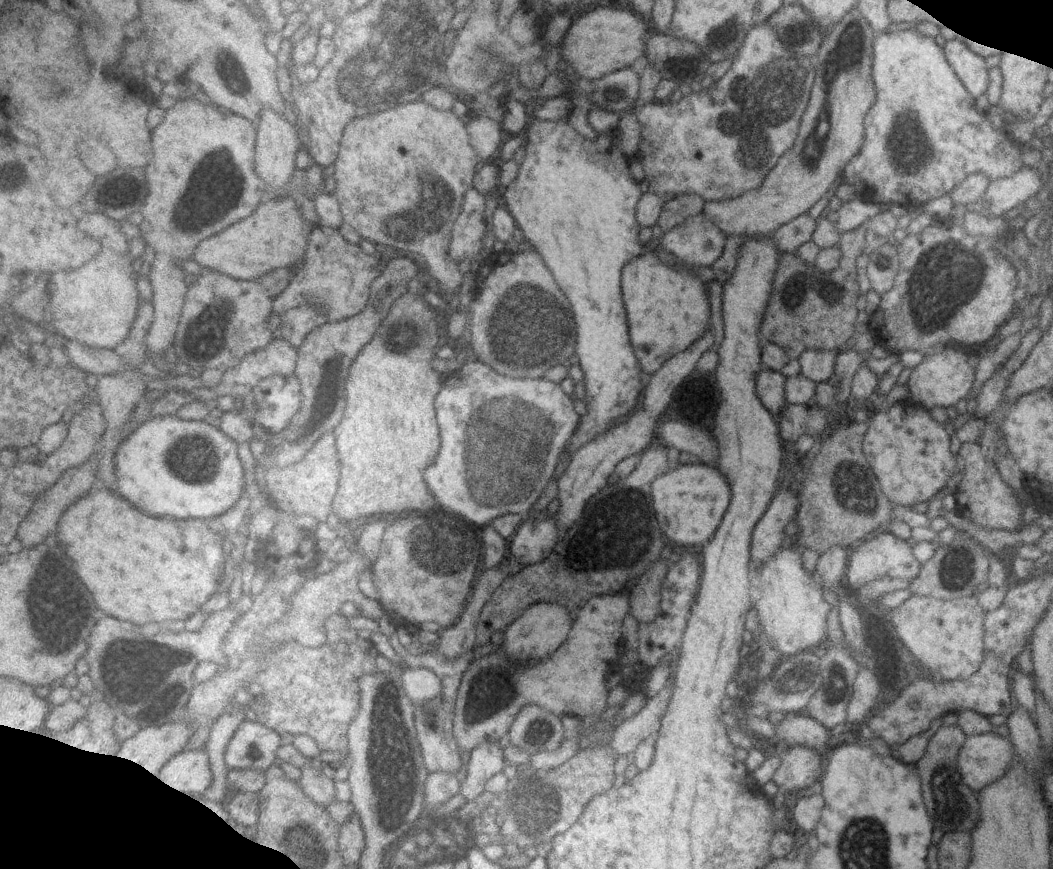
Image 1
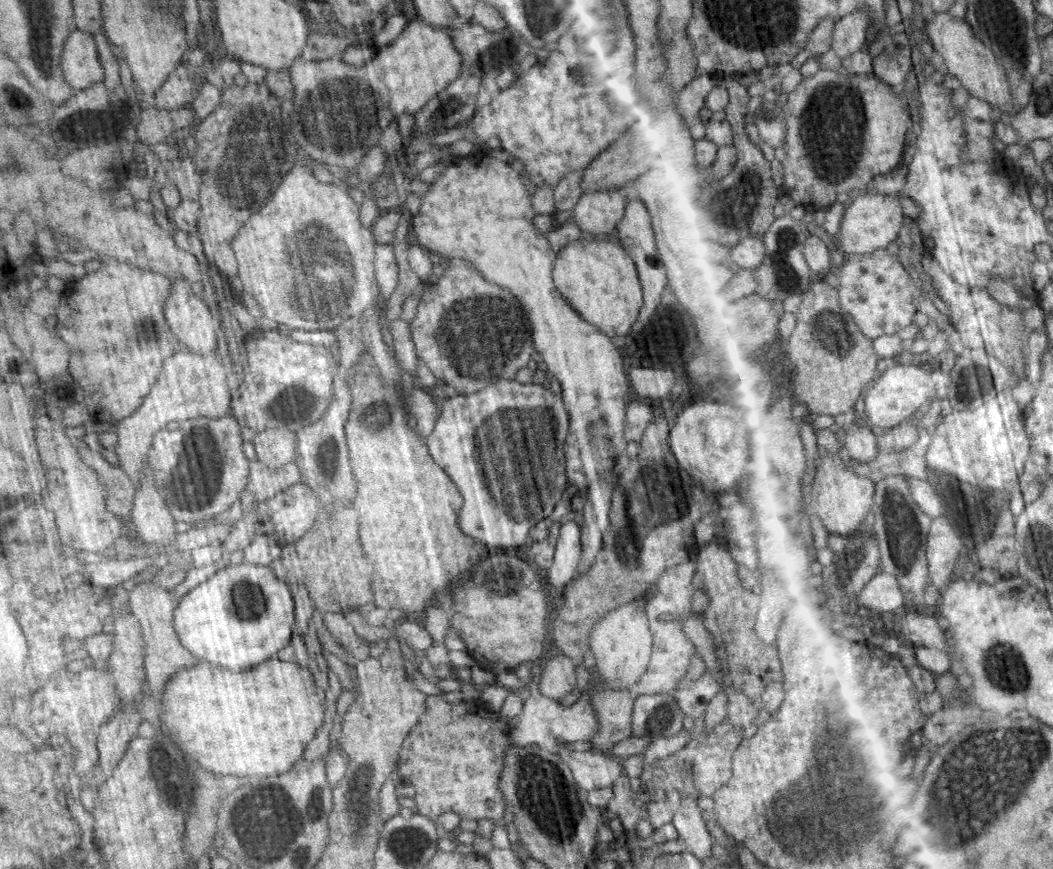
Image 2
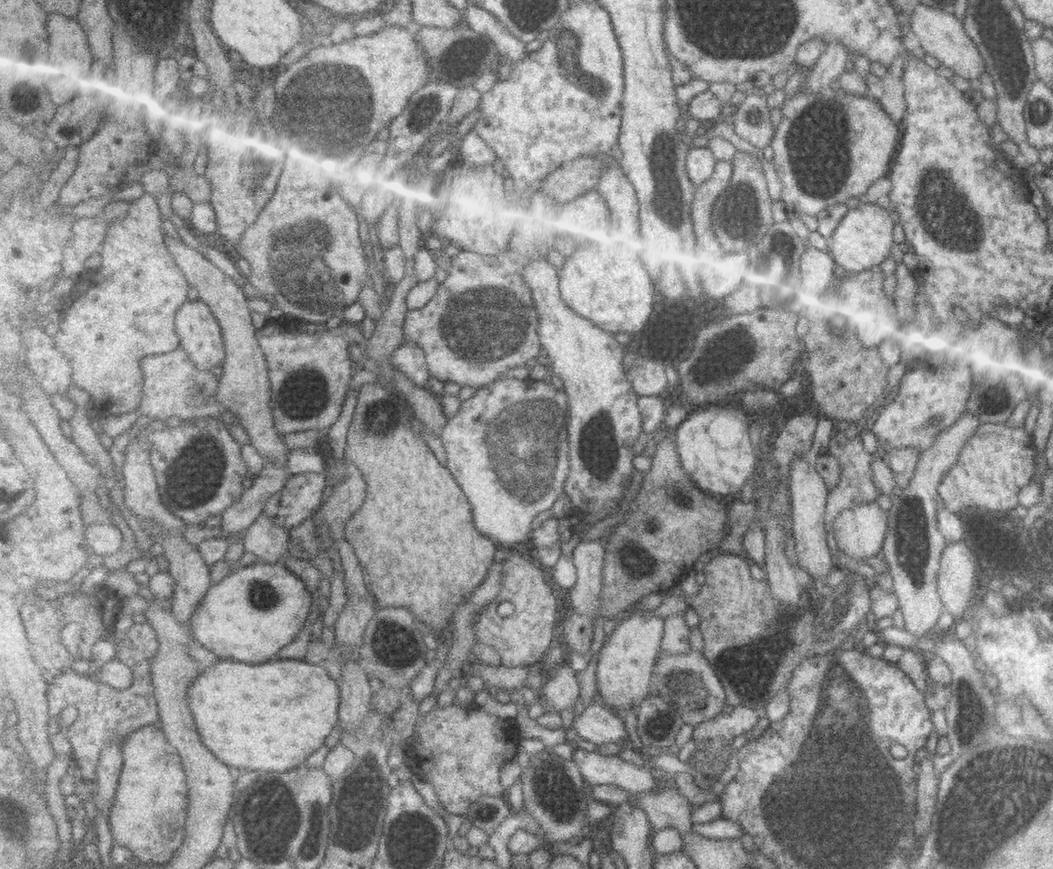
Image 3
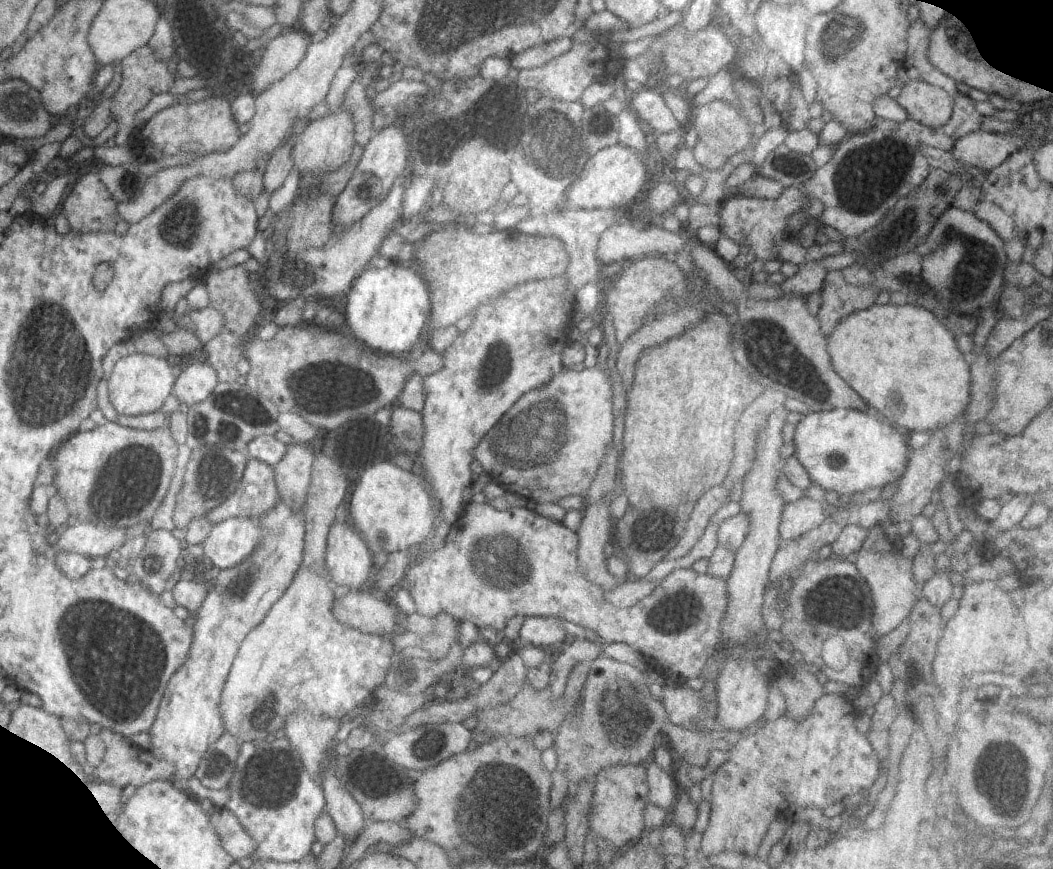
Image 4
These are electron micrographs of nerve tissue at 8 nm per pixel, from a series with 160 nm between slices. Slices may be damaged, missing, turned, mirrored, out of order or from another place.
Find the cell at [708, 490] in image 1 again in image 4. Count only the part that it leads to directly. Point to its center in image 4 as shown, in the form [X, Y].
[387, 306]

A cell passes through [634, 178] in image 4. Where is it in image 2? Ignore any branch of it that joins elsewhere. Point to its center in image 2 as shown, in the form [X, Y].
[623, 642]

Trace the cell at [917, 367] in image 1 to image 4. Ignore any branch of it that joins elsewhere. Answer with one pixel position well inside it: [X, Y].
[140, 383]

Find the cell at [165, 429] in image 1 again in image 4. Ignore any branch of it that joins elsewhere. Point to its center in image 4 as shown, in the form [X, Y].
[846, 450]

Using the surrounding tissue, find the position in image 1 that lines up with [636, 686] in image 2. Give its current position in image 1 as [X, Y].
[523, 701]

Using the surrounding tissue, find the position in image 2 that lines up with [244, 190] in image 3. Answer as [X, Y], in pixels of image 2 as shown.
[239, 195]

